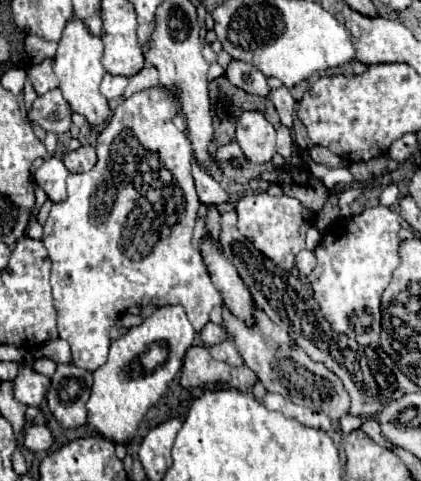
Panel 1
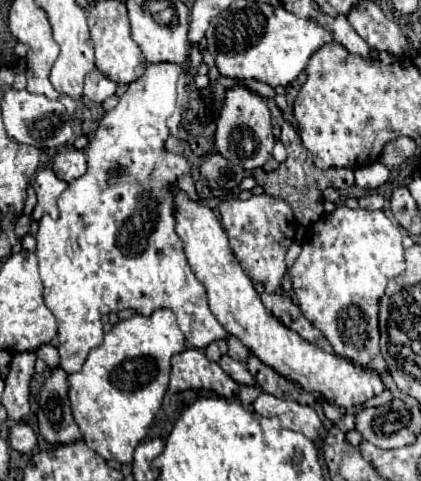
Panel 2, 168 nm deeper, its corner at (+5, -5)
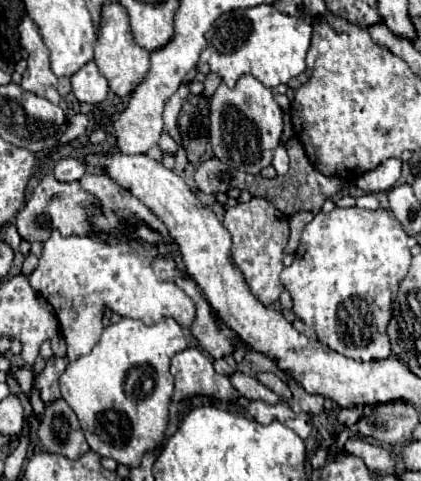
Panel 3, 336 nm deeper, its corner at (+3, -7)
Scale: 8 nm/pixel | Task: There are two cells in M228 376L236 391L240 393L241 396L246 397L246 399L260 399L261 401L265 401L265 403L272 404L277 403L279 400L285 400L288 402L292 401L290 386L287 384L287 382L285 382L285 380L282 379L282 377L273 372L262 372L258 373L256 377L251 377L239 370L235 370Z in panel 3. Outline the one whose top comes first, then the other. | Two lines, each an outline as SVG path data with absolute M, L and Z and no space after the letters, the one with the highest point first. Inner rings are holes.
M235 370L228 376L236 391L240 393L241 396L246 397L246 399L260 399L261 401L265 401L265 403L272 404L275 404L280 400L280 397L277 394L265 387L265 385L259 382L256 377L246 375L239 370Z
M262 372L258 373L256 378L259 382L263 383L265 387L277 394L280 400L292 401L291 388L279 375L273 372Z

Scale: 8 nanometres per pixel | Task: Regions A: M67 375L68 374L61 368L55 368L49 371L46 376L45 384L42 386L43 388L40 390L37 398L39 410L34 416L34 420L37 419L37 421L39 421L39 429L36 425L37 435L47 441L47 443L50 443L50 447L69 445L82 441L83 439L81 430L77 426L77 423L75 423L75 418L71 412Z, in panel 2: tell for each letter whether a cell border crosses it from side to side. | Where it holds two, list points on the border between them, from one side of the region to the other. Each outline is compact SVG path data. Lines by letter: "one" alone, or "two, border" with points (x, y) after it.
A: one

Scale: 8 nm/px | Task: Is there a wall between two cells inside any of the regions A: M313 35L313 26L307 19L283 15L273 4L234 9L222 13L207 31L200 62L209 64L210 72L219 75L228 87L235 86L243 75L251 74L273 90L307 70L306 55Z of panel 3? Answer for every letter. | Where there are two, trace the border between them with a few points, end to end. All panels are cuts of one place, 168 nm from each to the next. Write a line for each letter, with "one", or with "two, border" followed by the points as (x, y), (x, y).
A: one

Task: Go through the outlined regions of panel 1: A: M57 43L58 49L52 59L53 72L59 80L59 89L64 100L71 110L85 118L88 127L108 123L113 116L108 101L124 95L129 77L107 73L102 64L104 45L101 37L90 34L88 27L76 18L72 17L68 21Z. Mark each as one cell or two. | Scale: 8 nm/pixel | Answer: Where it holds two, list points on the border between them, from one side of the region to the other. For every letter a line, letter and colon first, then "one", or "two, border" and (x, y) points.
A: two, border (107, 73), (99, 83), (99, 90), (108, 99)

